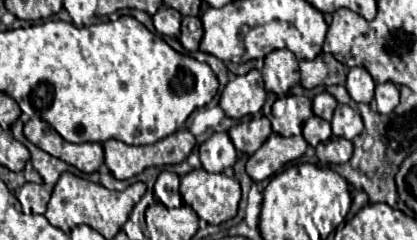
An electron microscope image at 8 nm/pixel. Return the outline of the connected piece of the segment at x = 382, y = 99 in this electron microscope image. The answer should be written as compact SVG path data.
M392 82L376 86L376 108L380 114L390 114L400 102L398 86Z

